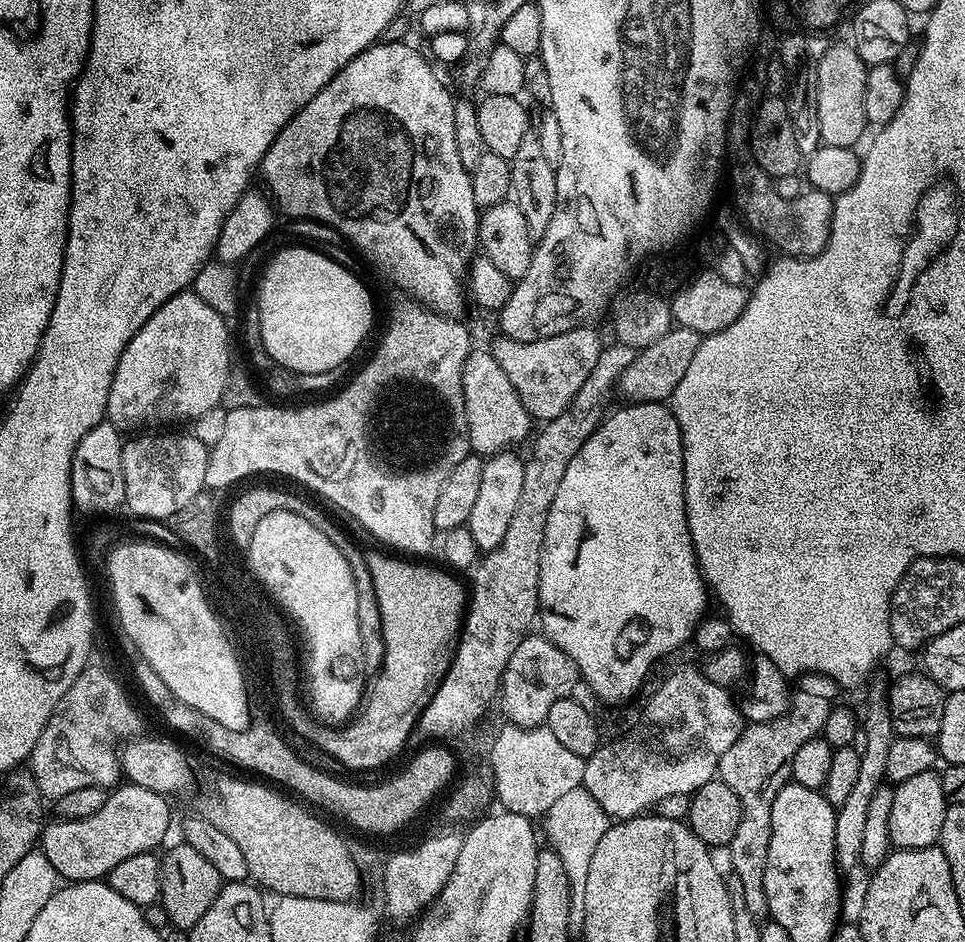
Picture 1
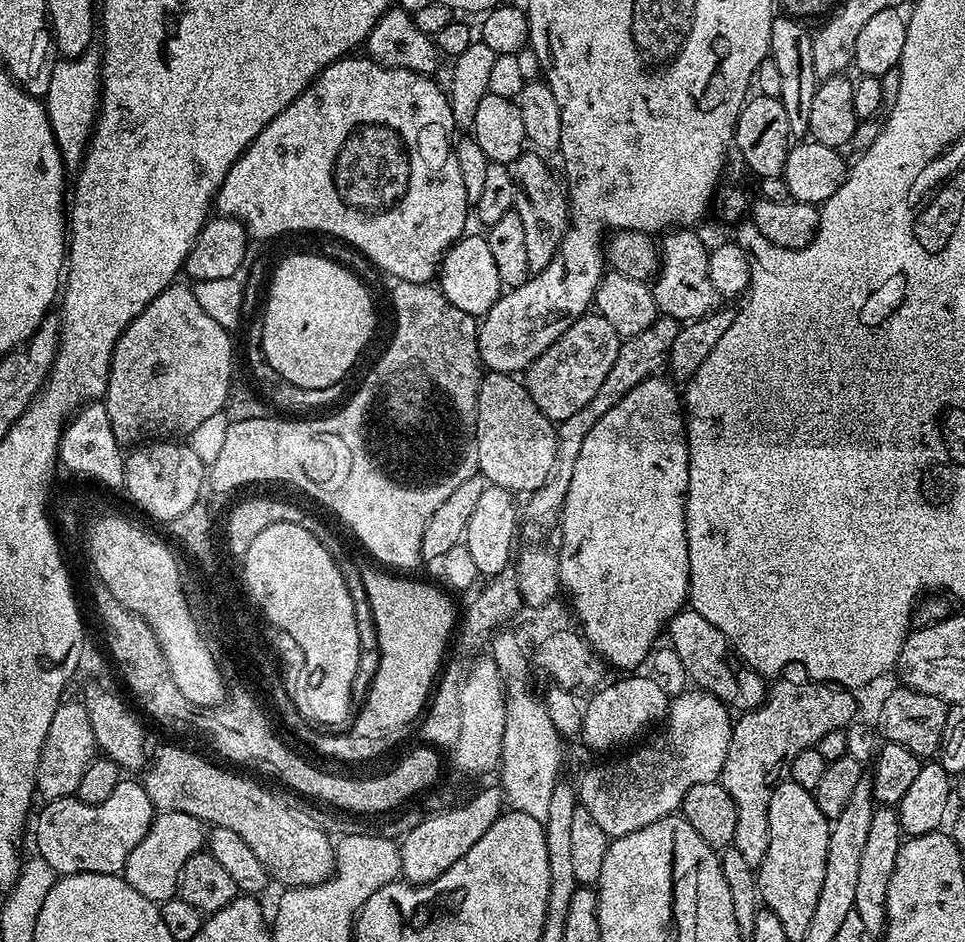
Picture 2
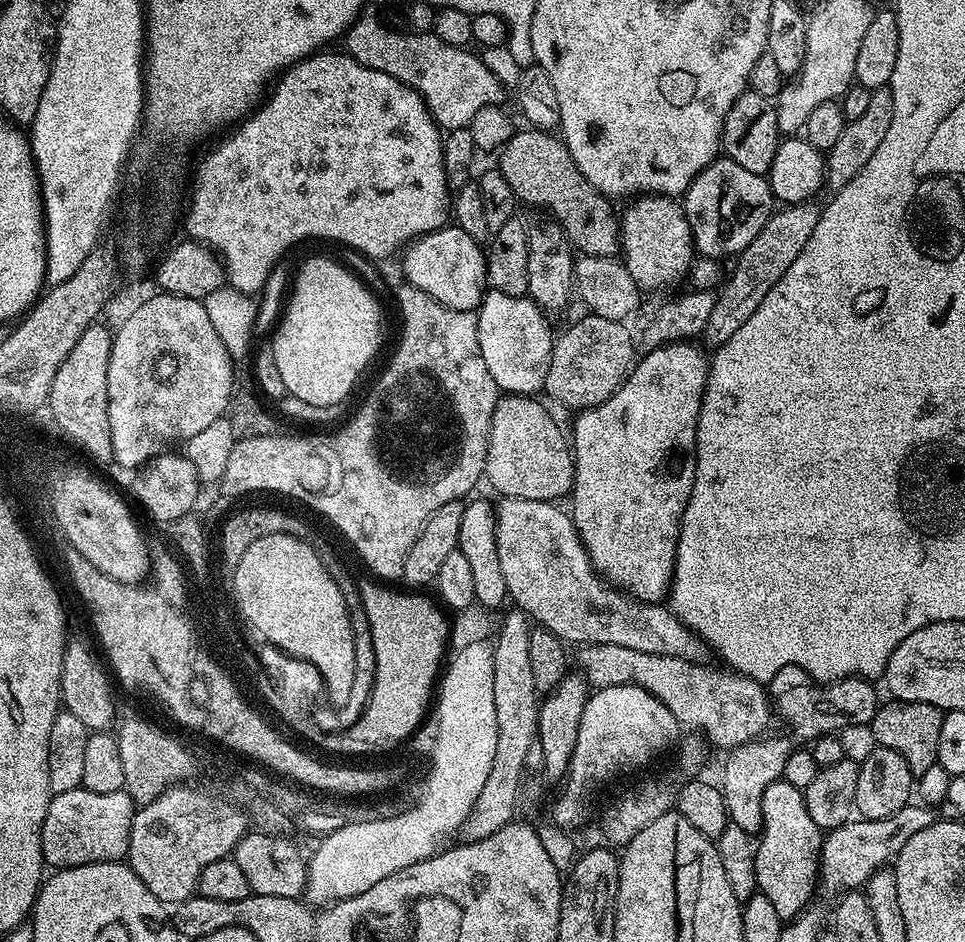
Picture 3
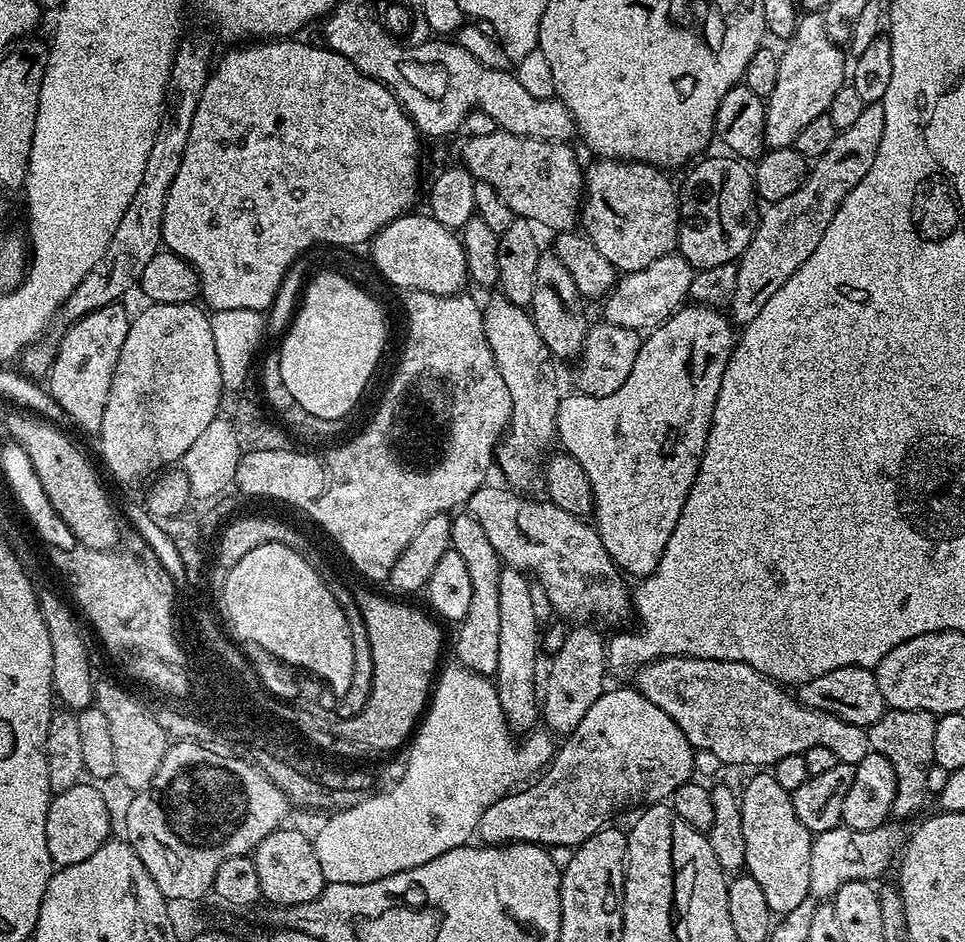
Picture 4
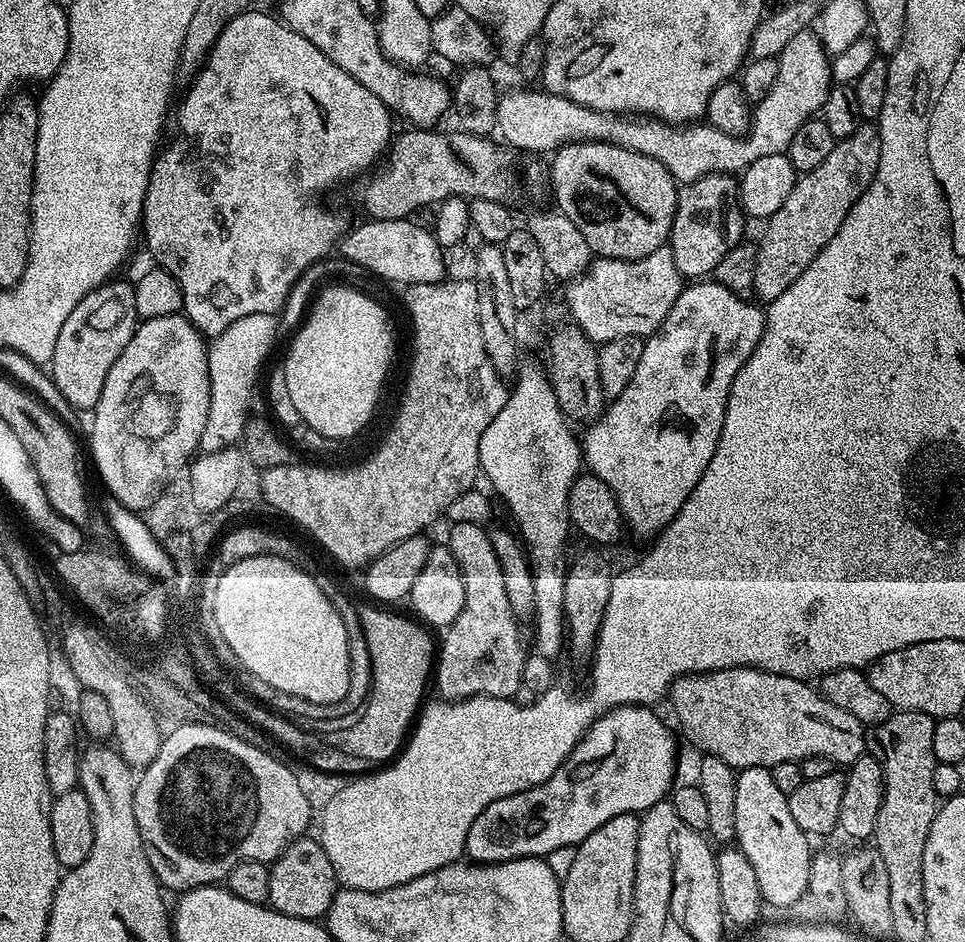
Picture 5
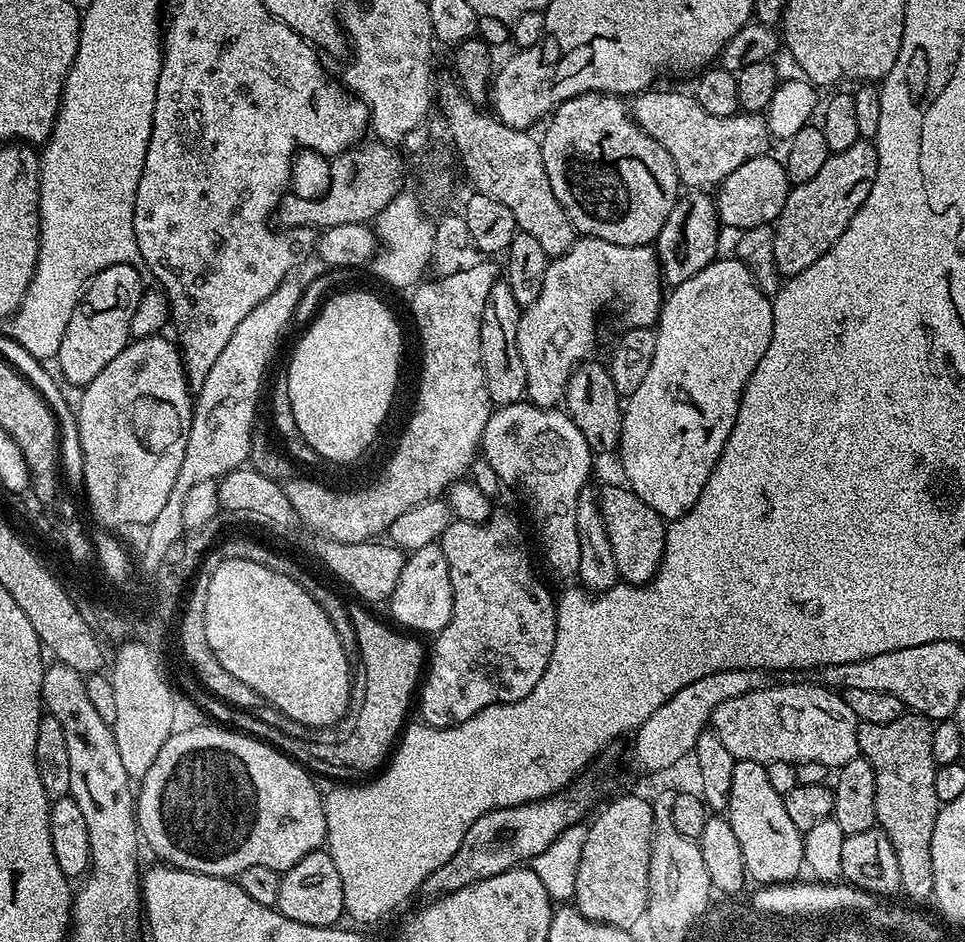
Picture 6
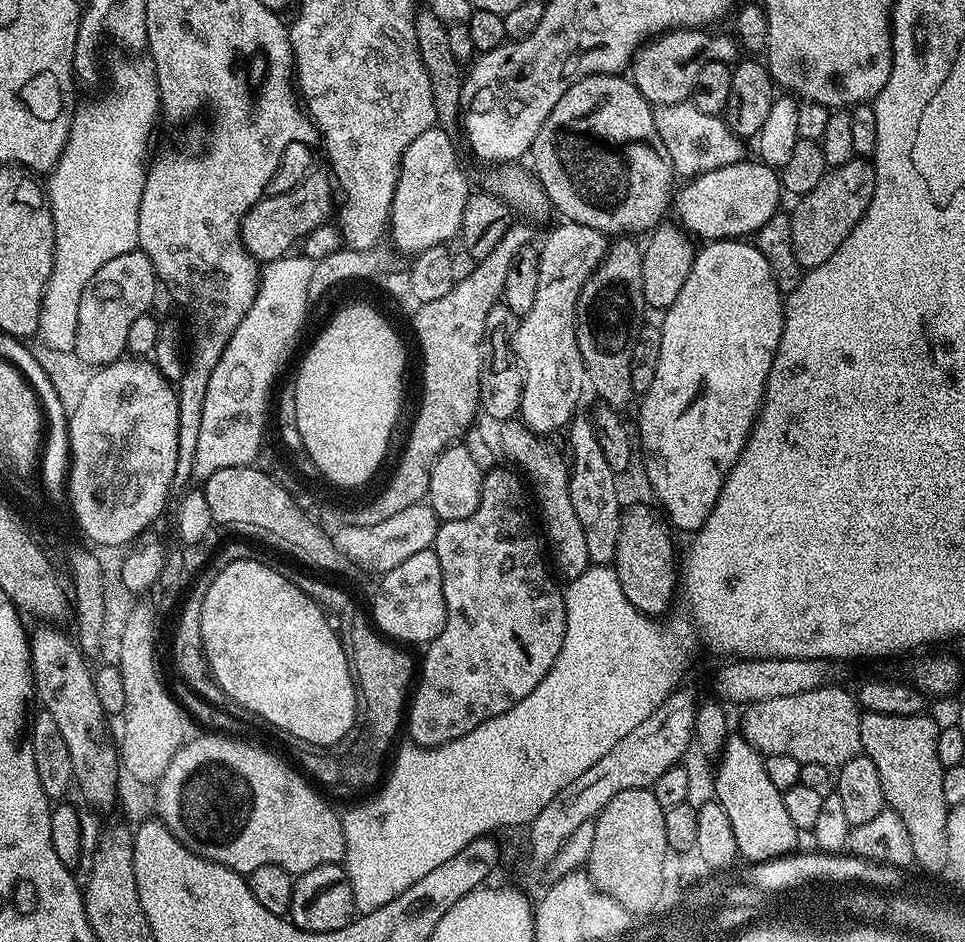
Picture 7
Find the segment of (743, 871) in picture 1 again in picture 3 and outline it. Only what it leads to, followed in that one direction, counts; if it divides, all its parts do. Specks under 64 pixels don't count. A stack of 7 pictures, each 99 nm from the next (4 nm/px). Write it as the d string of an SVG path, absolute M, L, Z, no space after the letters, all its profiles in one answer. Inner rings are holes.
M849 676L847 680L804 683L808 684L796 684L774 700L778 716L788 723L789 730L800 739L800 742L811 742L819 736L839 733L847 724L871 725L878 707L871 679ZM761 738L751 740L742 746L731 749L724 760L724 777L718 780L718 787L724 794L724 801L728 807L729 821L739 829L756 834L763 829L762 822L762 794L766 786L781 779L786 766L789 749L784 748L780 740Z

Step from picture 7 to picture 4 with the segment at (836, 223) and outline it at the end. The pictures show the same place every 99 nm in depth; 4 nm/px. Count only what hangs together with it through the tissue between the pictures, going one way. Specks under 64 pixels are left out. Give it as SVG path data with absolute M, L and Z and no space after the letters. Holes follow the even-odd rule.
M883 103L865 104L862 114L858 117L858 122L854 122L854 126L849 128L839 129L834 142L830 142L830 150L826 150L826 154L822 154L814 161L808 176L804 179L804 184L798 190L794 190L794 194L773 204L768 204L765 212L759 213L758 219L755 221L752 241L741 253L736 264L738 283L734 286L734 298L727 307L733 325L743 326L754 322L754 318L758 318L758 314L762 314L762 306L766 306L766 302L770 302L770 298L774 298L774 294L778 294L778 290L782 290L782 286L786 286L786 278L790 278L790 274L794 274L802 266L802 262L806 262L806 258L810 258L810 254L814 254L814 246L818 246L818 242L822 242L822 234L826 234L826 226L830 226L830 218L834 218L834 214L846 198L846 194L850 194L850 190L854 190L854 186L858 186L858 182L862 182L862 178L866 178L866 174L870 174L870 166L874 163L874 154L878 154L878 142L882 142L883 129Z

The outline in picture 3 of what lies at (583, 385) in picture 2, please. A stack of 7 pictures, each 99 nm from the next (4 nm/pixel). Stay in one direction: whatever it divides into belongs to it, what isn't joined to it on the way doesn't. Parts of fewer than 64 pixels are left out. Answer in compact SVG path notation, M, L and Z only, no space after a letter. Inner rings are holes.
M584 314L577 324L570 325L561 336L559 333L544 370L543 391L571 410L593 408L606 402L606 398L618 391L634 364L634 336L628 333L628 326L619 320Z

